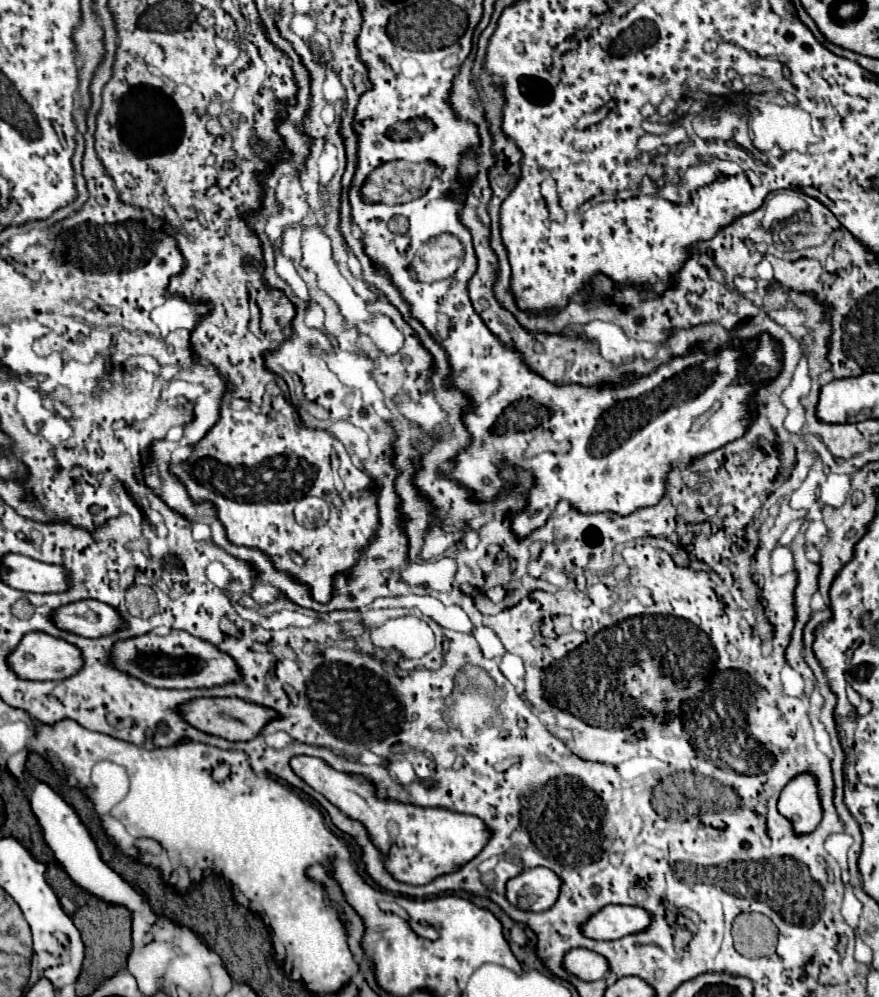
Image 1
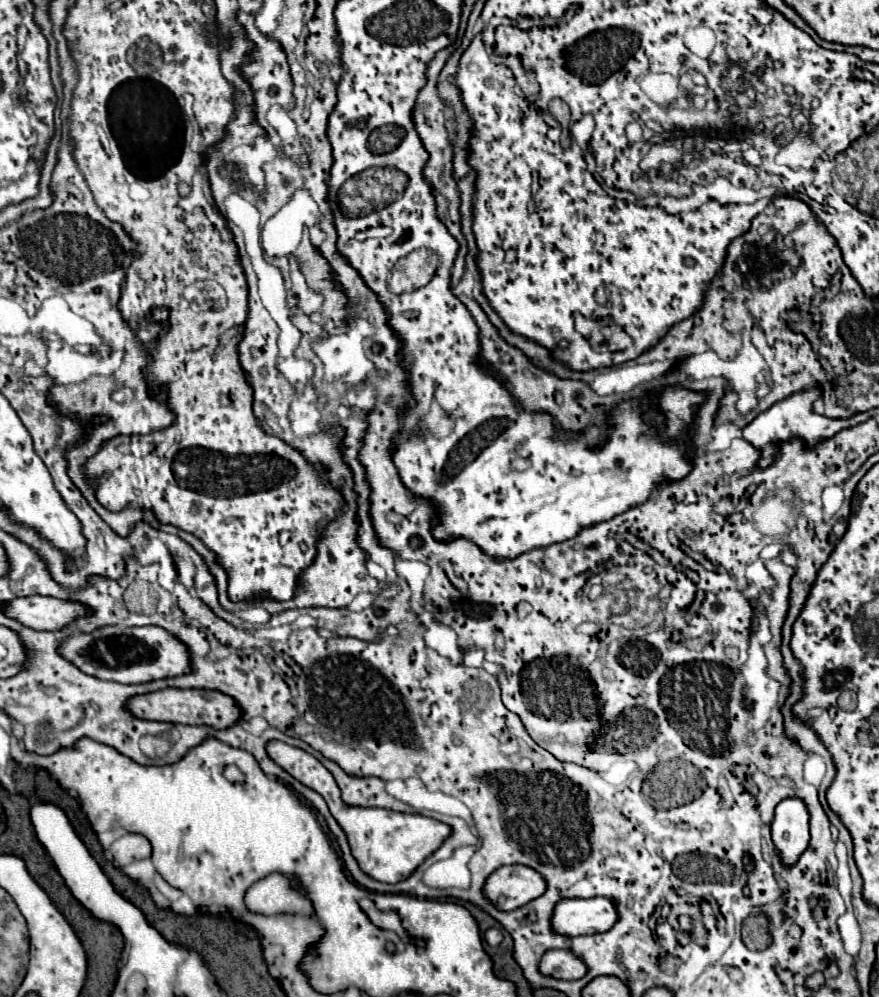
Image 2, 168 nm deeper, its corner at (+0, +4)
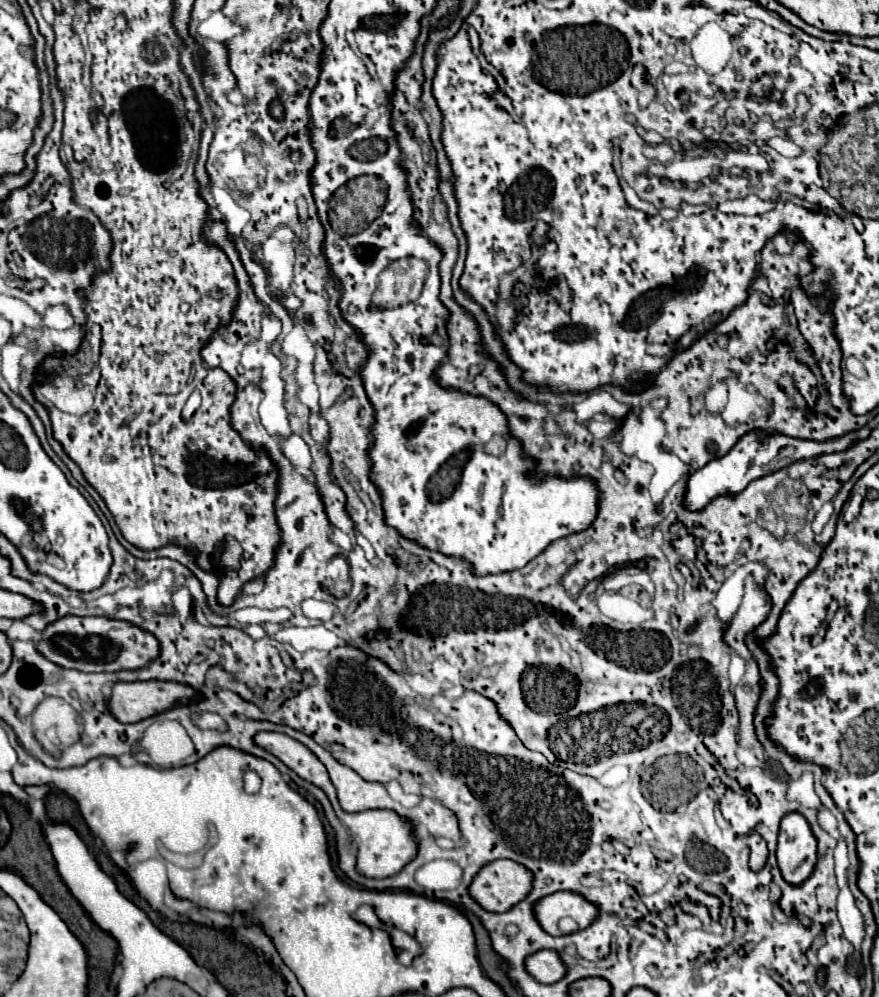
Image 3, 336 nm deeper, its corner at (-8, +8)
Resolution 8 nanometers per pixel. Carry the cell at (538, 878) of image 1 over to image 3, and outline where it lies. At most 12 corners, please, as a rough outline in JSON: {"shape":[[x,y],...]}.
{"shape":[[512,860],[486,864],[470,886],[490,912],[532,890],[532,872]]}

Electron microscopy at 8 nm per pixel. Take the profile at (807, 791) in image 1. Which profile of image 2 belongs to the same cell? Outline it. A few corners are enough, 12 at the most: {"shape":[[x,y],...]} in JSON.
{"shape":[[800,798],[776,806],[772,842],[794,866],[810,842],[810,814]]}

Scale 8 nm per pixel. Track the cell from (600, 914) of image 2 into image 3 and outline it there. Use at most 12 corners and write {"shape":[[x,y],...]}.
{"shape":[[556,892],[534,904],[540,926],[562,936],[570,916],[580,928],[596,922],[600,908],[576,892]]}

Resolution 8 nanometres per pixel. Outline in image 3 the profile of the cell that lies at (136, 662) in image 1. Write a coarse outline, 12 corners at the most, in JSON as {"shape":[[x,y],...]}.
{"shape":[[66,616],[36,646],[80,672],[140,670],[160,656],[148,630]]}

